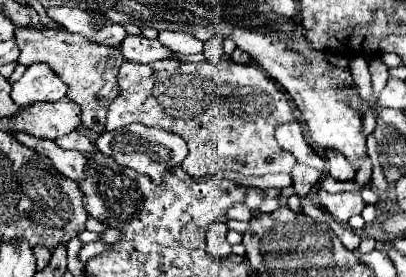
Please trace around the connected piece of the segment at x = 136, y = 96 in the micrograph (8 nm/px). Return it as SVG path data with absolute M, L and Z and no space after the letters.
M164 59L164 61L156 61L156 63L148 63L148 65L140 65L140 63L130 63L126 61L122 67L120 67L120 73L118 73L118 85L120 85L120 95L112 101L110 105L110 111L108 111L108 119L106 119L106 131L114 131L118 127L126 127L130 123L142 123L142 125L148 125L148 127L160 127L160 129L166 129L166 131L172 131L176 135L180 135L186 145L188 145L188 155L186 159L182 161L182 169L192 175L192 177L200 177L200 175L214 175L214 173L220 173L224 169L234 169L234 171L240 171L242 175L266 175L266 173L292 173L294 165L296 165L296 159L284 151L276 139L274 139L274 127L278 123L290 123L294 121L294 107L290 103L290 95L278 87L256 63L248 63L248 65L240 65L240 63L234 63L232 59L222 59L218 65L212 65L212 63L182 63L178 59Z

